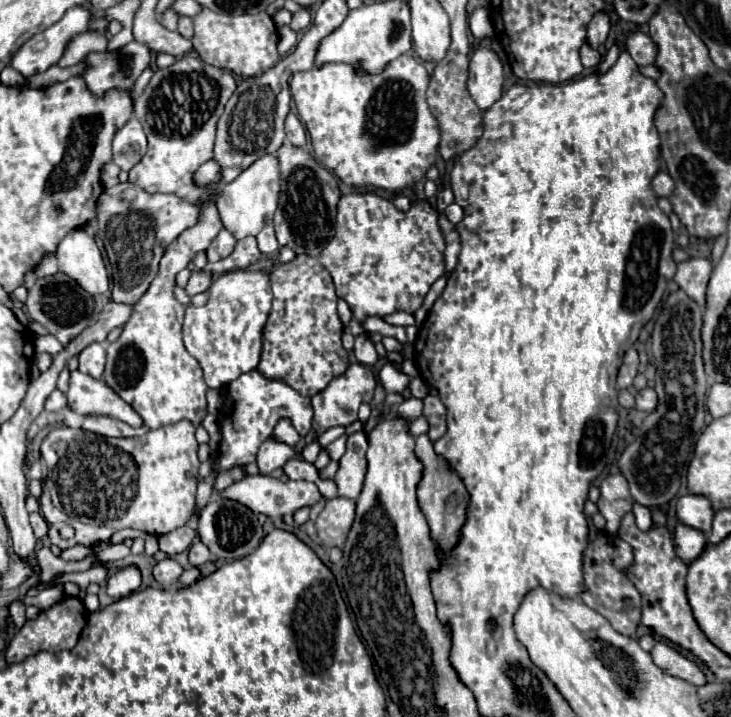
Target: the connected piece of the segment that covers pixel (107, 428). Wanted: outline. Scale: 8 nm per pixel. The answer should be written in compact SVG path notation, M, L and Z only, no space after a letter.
M85 416L83 420L83 430L89 430L89 432L95 432L99 436L135 436L137 430L131 428L129 424L117 420L117 418L111 418L111 416Z

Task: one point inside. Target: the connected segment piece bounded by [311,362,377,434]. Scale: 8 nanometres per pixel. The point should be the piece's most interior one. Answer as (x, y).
(337, 405)

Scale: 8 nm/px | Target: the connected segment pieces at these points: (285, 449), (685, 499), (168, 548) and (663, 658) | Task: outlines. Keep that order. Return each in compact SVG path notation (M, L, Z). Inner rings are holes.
M271 436L259 448L259 454L257 454L259 472L261 474L271 474L271 470L281 468L287 460L291 460L295 456L297 456L295 448L291 448L289 444L283 444L283 442L279 442Z
M687 494L677 500L677 518L683 524L701 530L705 536L711 534L713 516L715 516L715 510L711 506L711 500L707 500L705 496Z
M181 526L181 528L177 528L177 530L169 532L169 534L159 536L159 548L161 548L163 554L175 556L175 554L179 554L179 552L189 550L191 540L193 540L195 536L197 536L197 532L195 532L193 528Z
M657 642L655 648L651 650L651 656L653 656L655 664L659 668L663 668L665 672L669 672L671 676L683 678L691 684L705 684L707 682L705 674L701 672L701 668L693 660L689 660L687 656L683 656L675 648L667 646L665 642Z

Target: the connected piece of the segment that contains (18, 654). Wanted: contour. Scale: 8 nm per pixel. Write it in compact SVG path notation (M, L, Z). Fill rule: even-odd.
M65 596L55 606L43 610L35 620L27 620L25 626L15 632L15 636L11 638L11 642L5 648L5 660L7 660L7 664L23 662L27 656L37 654L39 650L59 652L59 650L71 650L71 648L75 648L85 622L87 622L87 610L85 610L83 602L79 598Z

